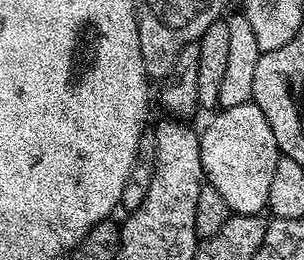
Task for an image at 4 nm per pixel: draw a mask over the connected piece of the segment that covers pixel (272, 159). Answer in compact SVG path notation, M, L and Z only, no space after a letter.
M254 103L229 107L215 115L211 126L202 130L199 138L206 184L217 187L218 193L225 198L225 203L229 203L232 214L262 214L267 209L273 171L281 156L277 139L273 139L273 131L265 115L261 115Z

